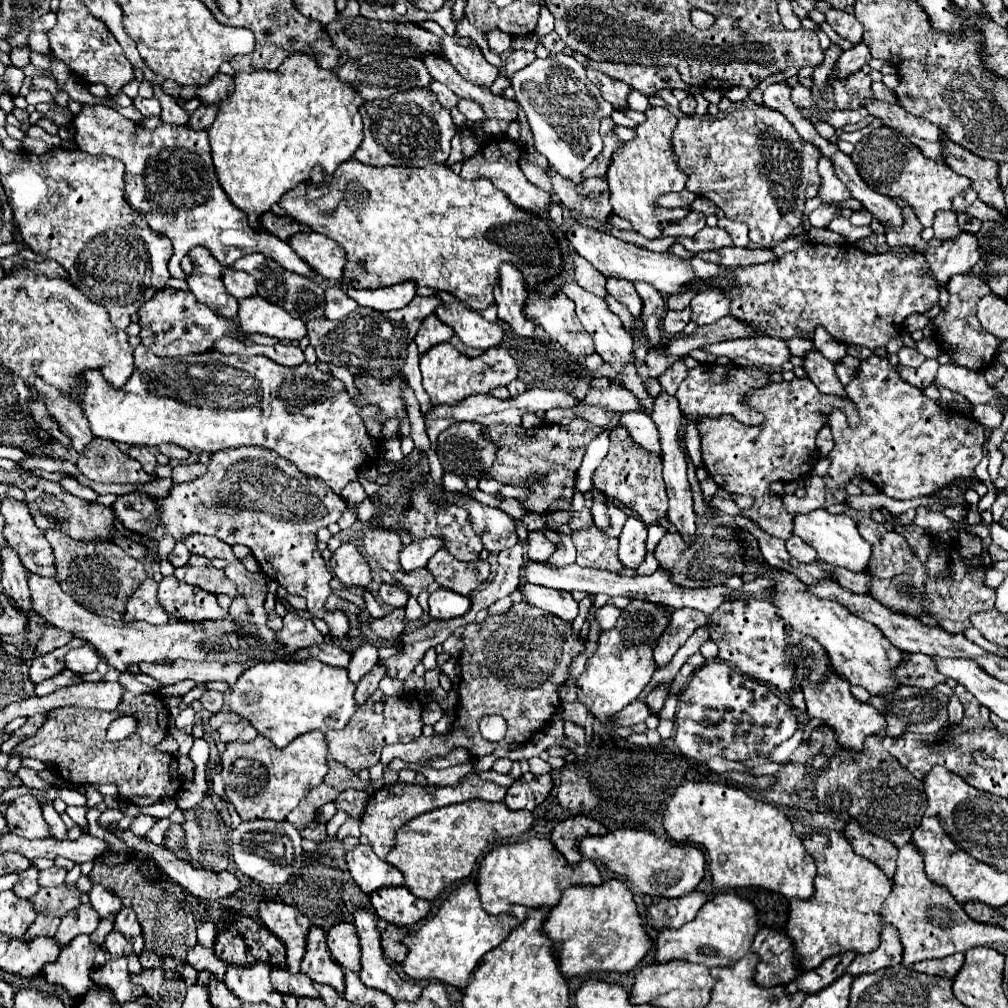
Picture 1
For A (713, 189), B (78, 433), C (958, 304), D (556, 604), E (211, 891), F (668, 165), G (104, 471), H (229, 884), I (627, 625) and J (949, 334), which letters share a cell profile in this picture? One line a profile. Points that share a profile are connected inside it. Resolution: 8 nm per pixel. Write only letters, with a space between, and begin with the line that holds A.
A
B
C J
D
E H
F
G
I

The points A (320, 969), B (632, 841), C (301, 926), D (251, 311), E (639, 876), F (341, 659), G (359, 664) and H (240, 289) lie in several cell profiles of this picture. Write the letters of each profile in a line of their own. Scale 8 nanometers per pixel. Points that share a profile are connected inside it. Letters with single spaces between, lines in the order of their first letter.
A
B E
C
D
F
G
H

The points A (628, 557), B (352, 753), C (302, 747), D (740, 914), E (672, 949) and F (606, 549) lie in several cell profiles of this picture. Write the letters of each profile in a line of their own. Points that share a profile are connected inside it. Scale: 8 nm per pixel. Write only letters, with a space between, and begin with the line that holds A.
A
B
C
D E
F

